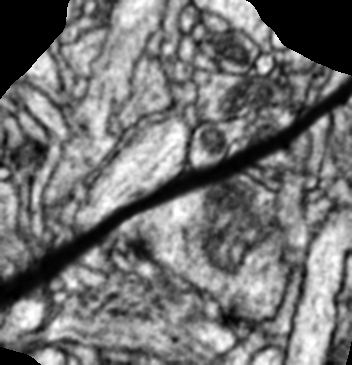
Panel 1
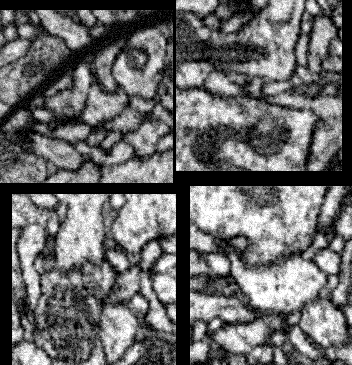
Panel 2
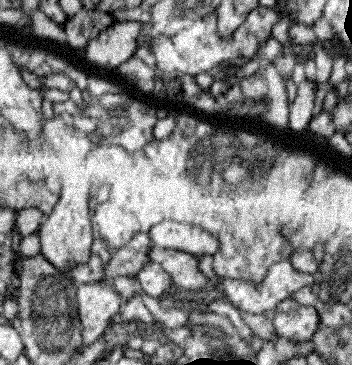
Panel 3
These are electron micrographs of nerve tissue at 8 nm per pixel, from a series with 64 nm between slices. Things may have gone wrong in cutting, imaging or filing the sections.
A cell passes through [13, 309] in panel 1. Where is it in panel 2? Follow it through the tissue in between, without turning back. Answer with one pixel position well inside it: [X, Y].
[120, 324]

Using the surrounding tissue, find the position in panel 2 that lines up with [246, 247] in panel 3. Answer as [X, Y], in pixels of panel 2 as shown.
[264, 245]

